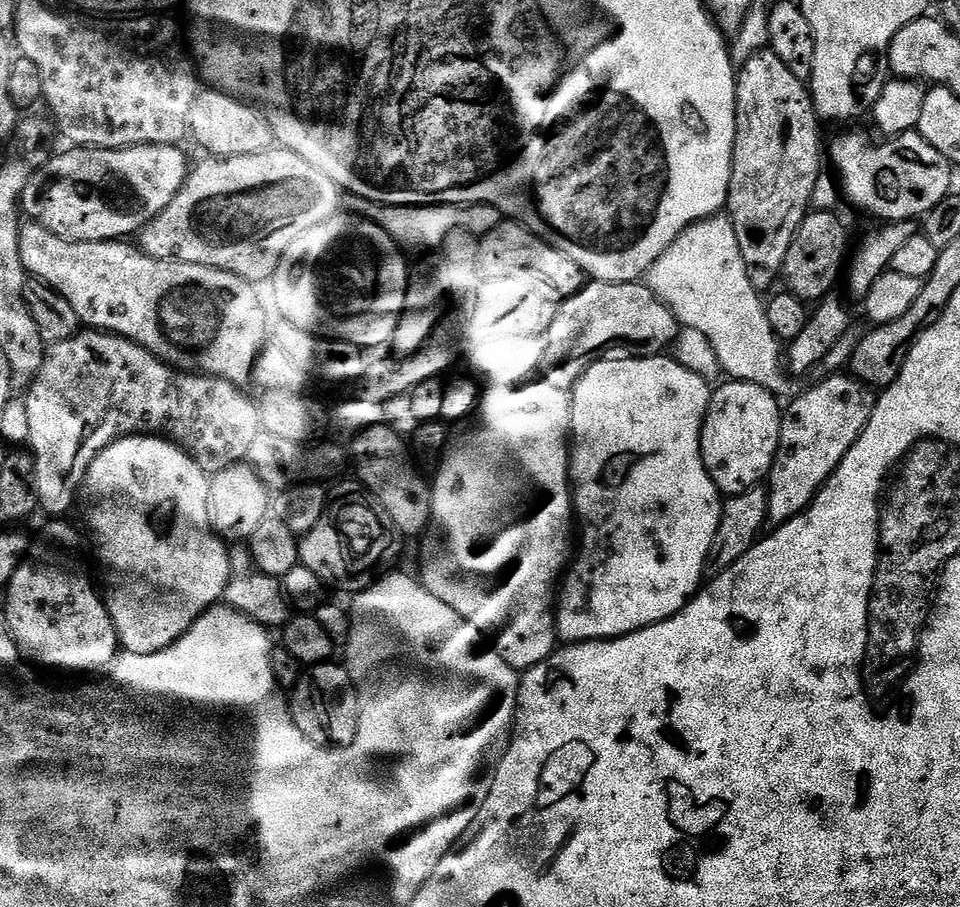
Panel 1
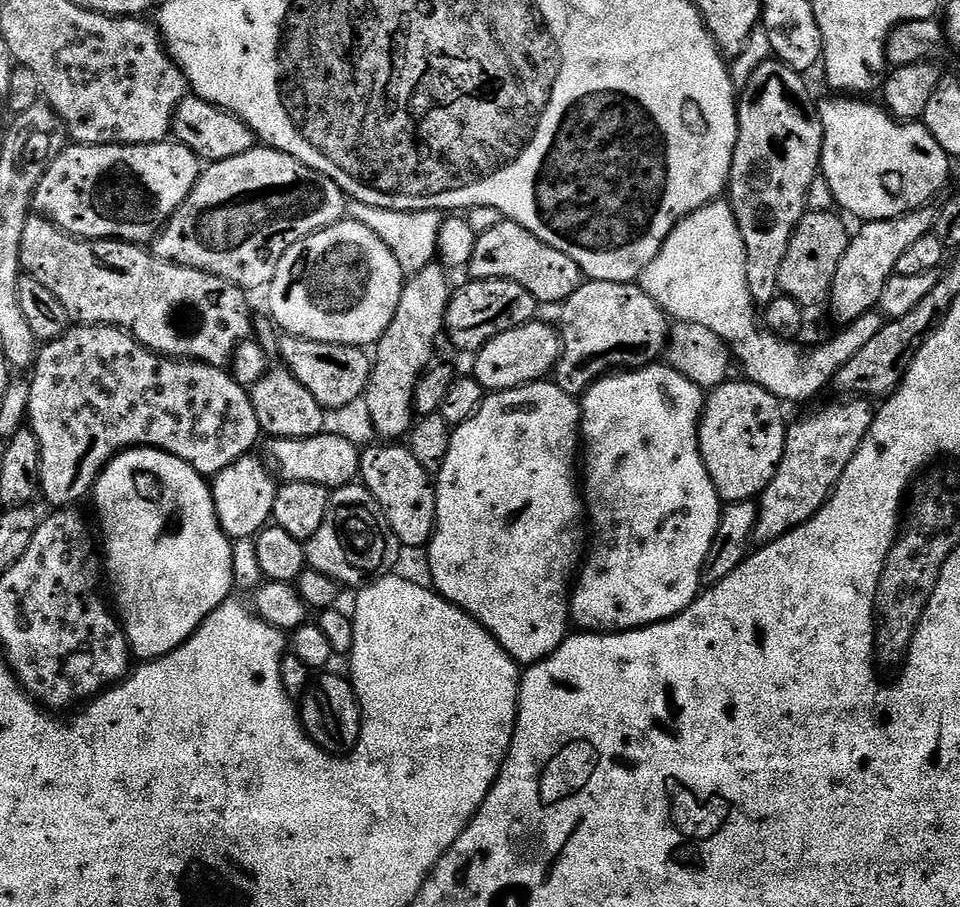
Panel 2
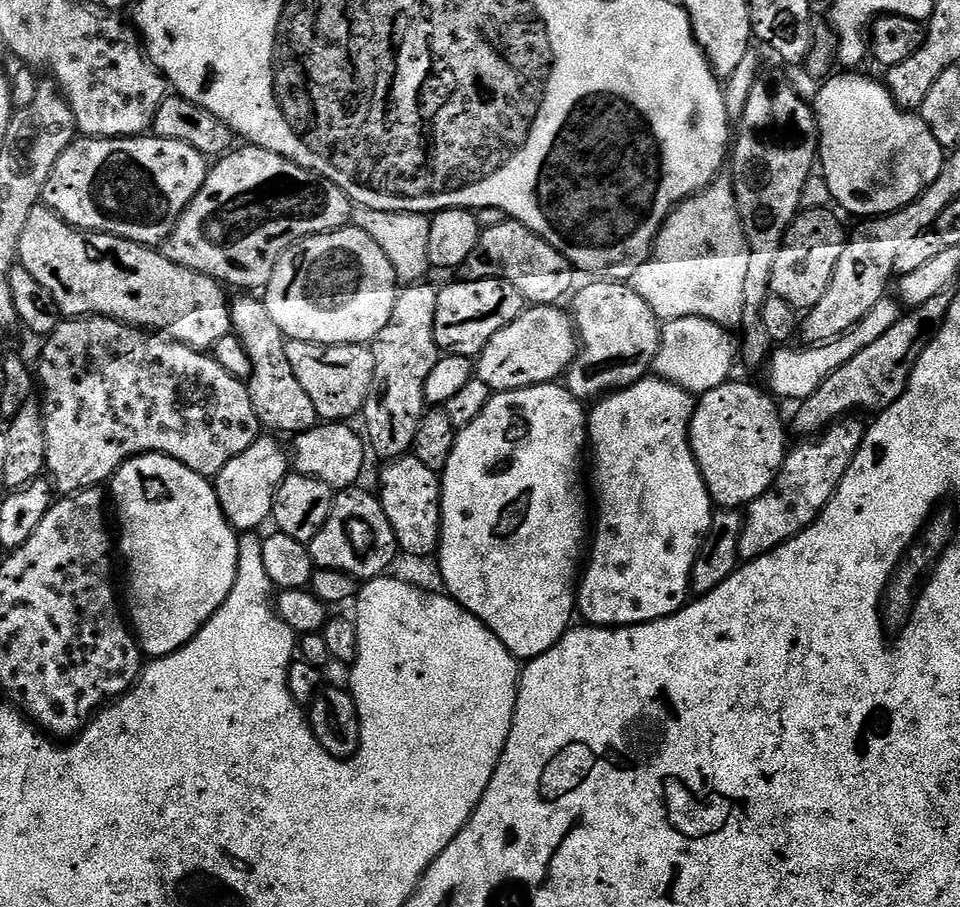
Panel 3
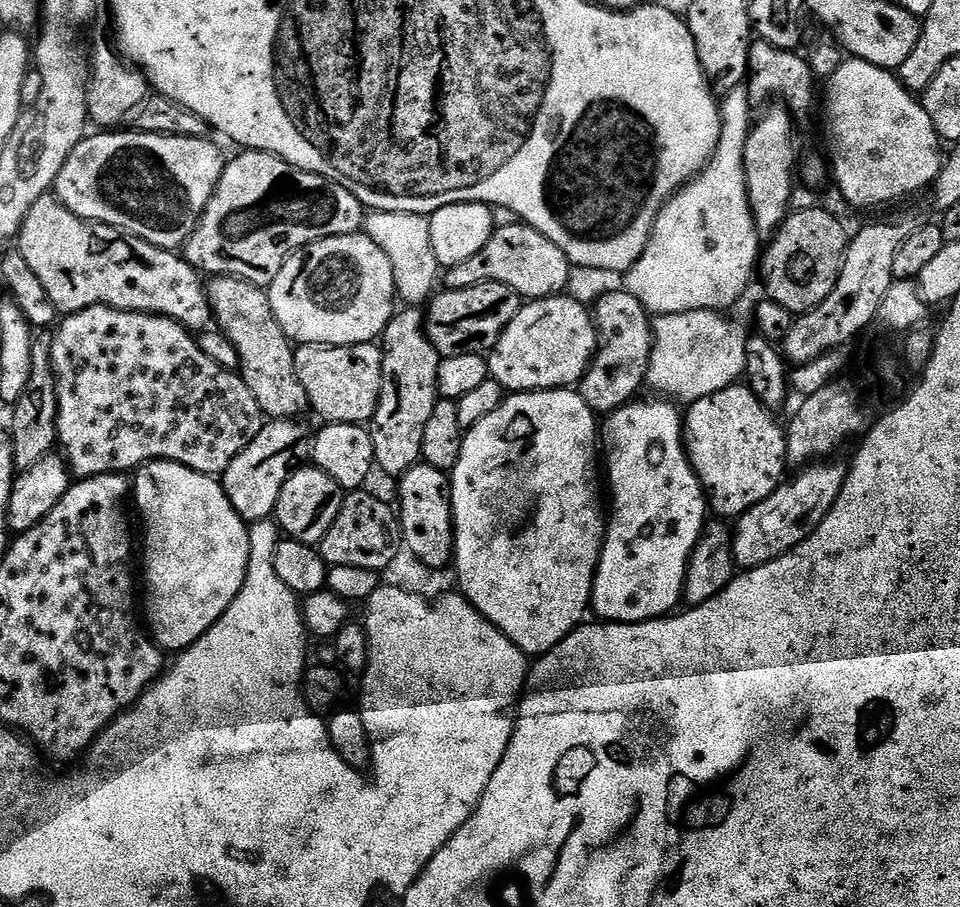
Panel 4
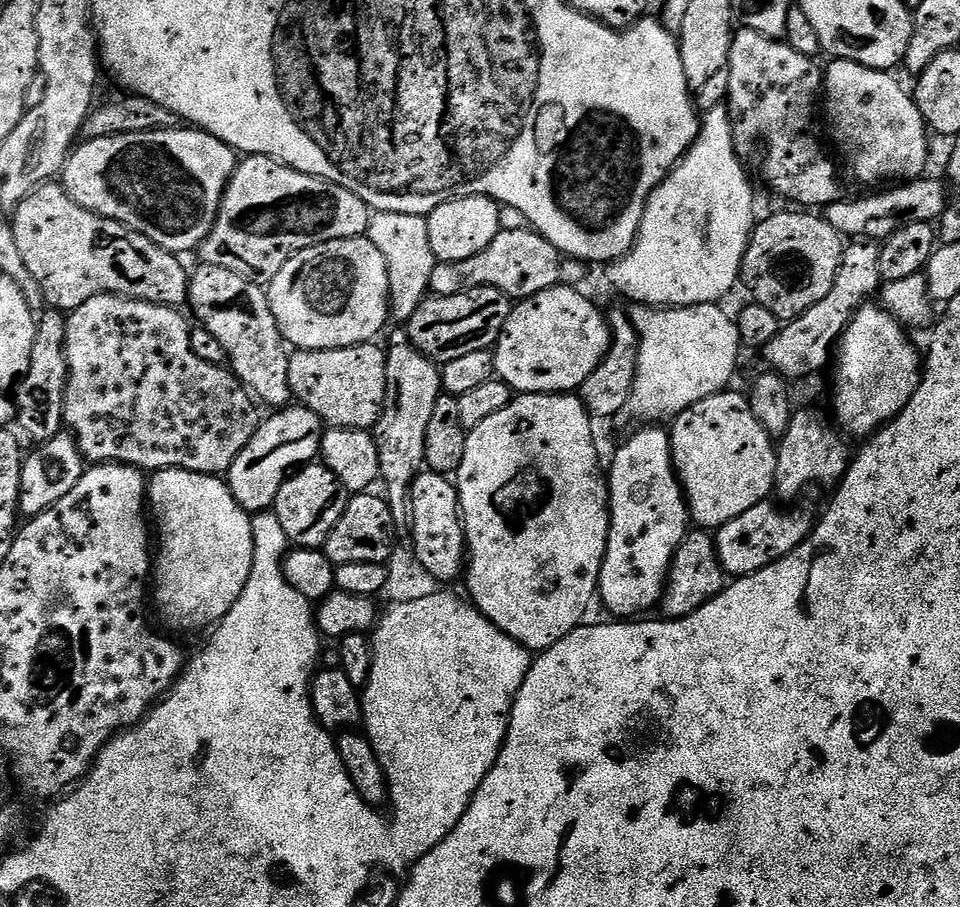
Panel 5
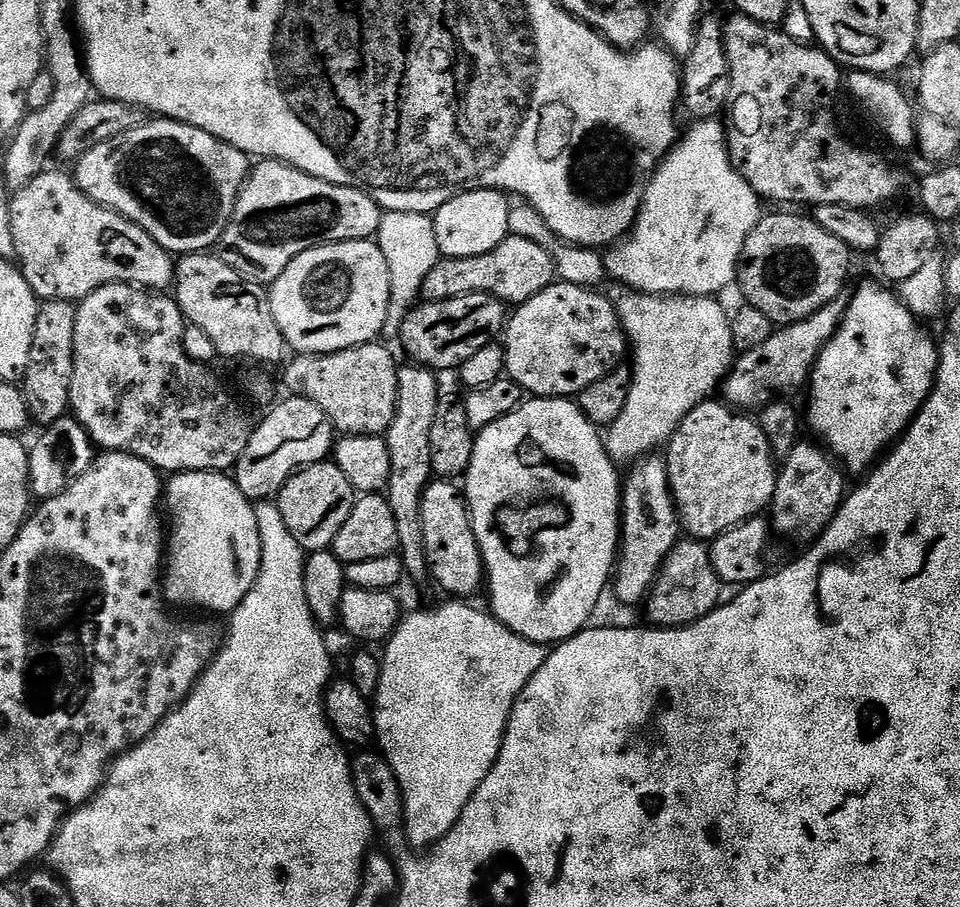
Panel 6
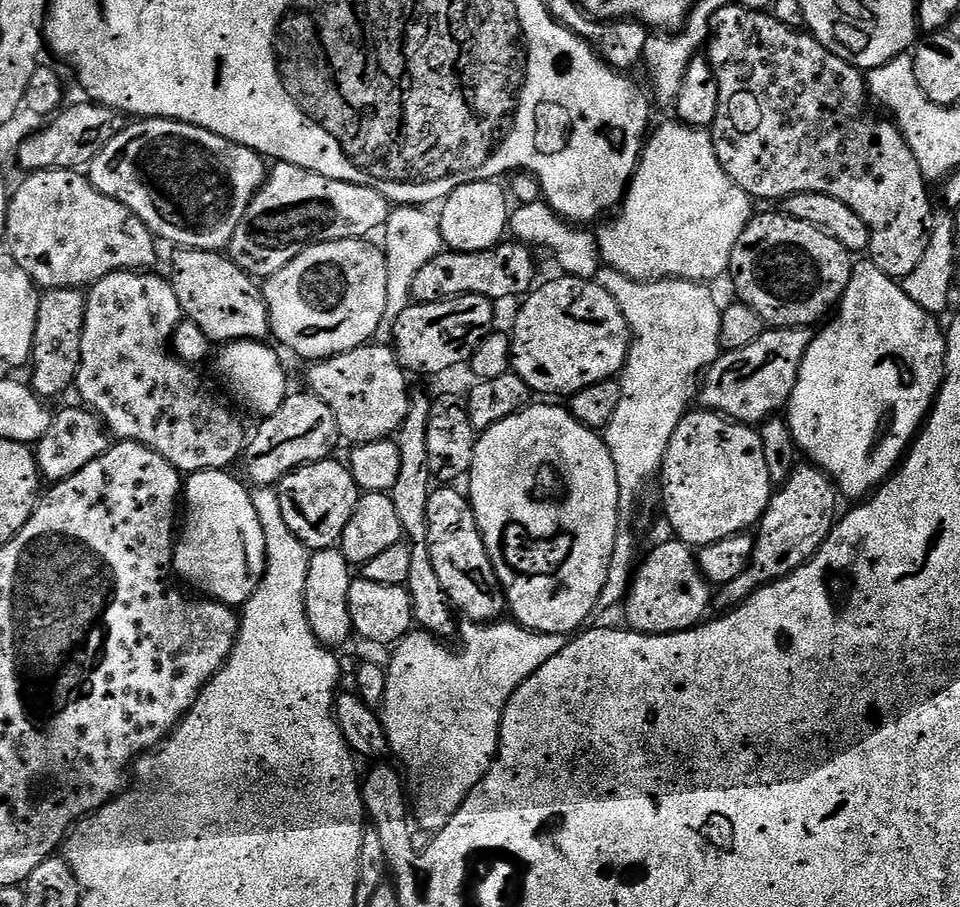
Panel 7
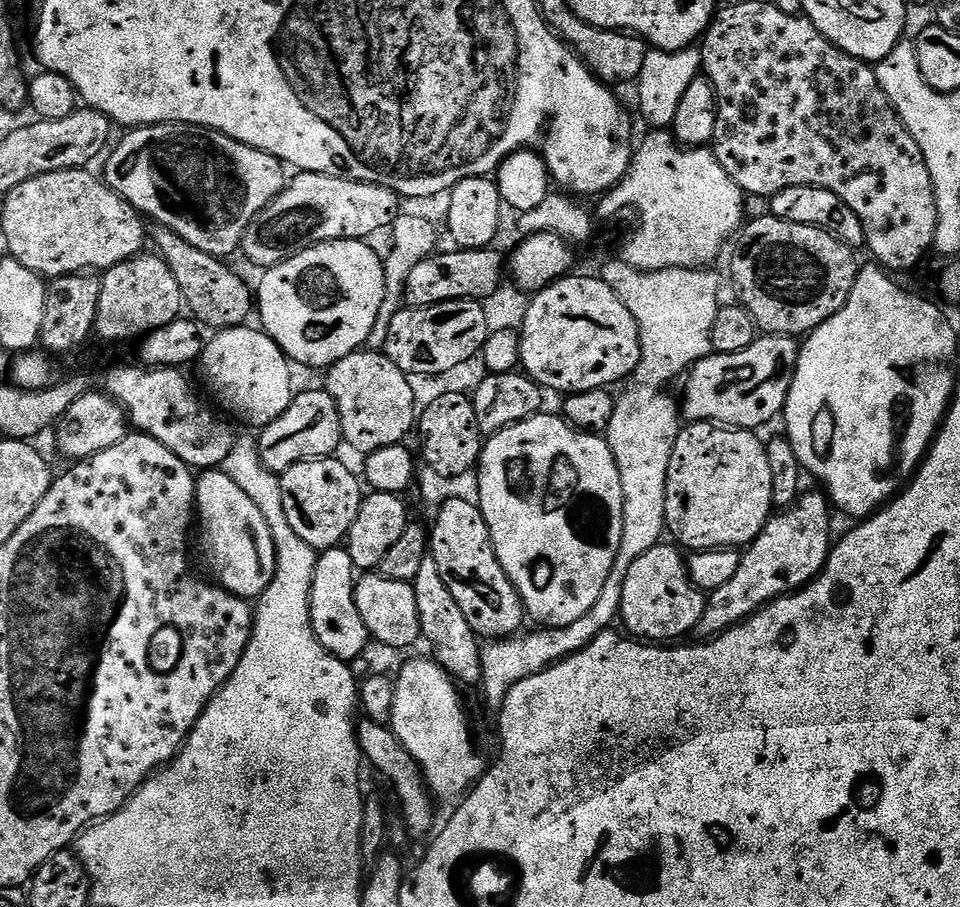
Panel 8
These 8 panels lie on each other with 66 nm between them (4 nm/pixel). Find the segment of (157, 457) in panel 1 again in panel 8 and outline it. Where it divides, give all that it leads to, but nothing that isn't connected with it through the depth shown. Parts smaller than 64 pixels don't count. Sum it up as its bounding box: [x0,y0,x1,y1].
[196,470,276,602]

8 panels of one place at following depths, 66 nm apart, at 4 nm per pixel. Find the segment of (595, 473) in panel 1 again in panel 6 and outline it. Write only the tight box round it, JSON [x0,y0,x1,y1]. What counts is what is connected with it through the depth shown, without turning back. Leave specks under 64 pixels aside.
[614,454,682,605]

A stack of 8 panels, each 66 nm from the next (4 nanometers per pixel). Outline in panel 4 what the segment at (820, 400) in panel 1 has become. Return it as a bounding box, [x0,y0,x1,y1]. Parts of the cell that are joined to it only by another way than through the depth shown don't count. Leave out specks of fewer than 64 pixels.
[732,462,848,570]

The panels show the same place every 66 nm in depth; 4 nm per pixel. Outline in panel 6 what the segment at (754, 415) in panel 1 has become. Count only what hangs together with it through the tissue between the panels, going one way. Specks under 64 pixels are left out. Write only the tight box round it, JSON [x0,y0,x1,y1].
[666,398,778,542]

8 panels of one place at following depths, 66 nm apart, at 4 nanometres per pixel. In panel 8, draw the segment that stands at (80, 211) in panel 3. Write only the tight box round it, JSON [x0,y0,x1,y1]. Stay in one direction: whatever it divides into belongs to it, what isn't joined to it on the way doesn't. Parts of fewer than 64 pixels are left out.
[102,124,286,258]

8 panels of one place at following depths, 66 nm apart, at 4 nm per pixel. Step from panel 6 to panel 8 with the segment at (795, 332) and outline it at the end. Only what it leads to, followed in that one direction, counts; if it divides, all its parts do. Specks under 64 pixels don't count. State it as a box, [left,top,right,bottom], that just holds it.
[682,335,800,430]

